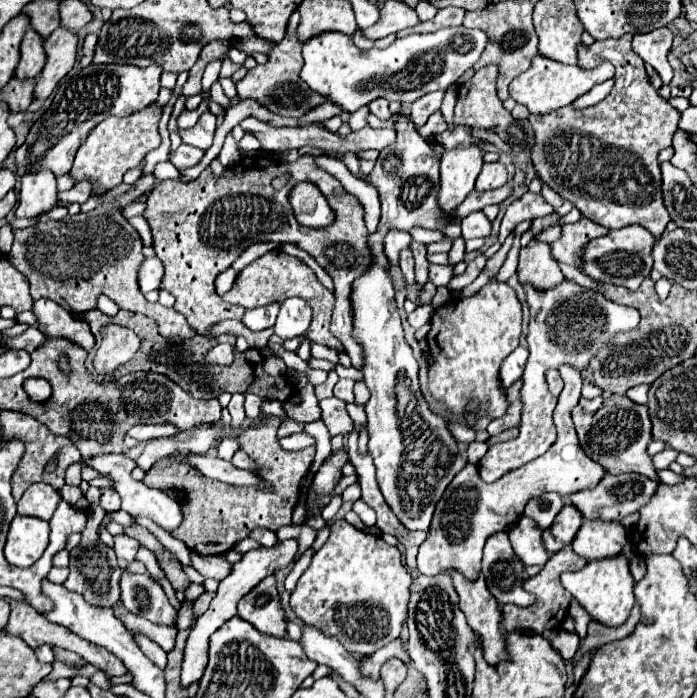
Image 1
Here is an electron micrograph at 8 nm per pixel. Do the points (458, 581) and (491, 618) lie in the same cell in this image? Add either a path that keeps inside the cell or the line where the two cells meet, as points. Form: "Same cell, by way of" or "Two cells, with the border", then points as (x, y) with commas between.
Same cell, by way of (481, 615)

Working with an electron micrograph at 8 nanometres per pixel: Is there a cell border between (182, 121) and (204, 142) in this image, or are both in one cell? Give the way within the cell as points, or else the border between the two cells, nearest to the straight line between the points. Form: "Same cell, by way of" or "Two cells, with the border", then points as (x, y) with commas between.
Two cells, with the border (179, 130), (192, 129), (197, 124), (197, 121), (199, 121), (199, 117), (201, 117), (201, 115), (203, 115), (205, 111), (209, 111)

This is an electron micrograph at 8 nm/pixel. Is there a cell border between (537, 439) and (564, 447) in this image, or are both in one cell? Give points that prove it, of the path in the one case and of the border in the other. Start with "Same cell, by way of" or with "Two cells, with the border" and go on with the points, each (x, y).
Two cells, with the border (500, 479), (509, 471), (518, 469), (534, 461), (537, 457), (544, 455), (555, 444), (558, 433), (553, 413), (555, 407), (557, 407), (558, 396)

